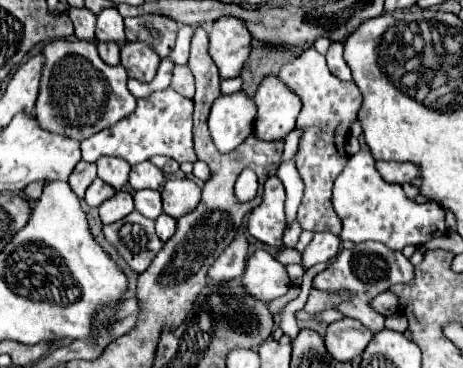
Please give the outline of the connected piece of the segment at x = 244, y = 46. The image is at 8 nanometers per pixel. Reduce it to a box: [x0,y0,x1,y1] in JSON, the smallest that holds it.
[210,16,252,78]

